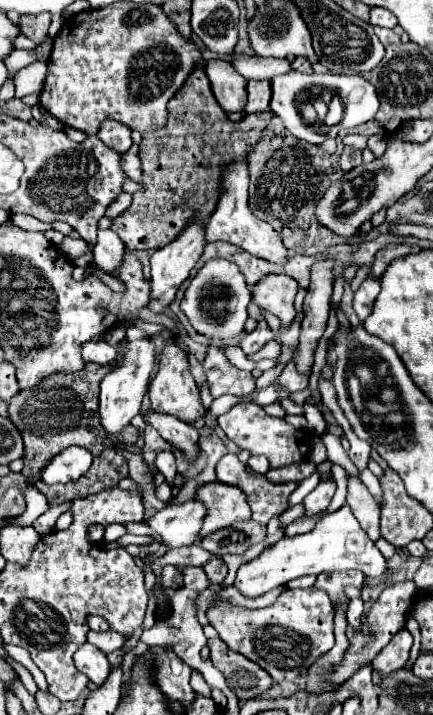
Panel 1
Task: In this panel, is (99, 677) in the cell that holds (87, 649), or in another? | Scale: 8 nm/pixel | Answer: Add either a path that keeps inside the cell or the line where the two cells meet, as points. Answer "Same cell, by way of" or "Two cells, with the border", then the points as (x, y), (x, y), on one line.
Same cell, by way of (92, 663)

